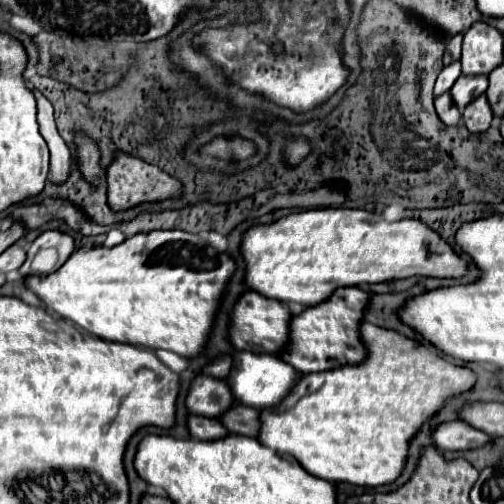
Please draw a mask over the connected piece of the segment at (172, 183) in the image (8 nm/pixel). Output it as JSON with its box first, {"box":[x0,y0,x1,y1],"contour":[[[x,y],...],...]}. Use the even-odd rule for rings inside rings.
{"box":[107,154,181,212],"contour":[[[117,154],[115,160],[111,162],[111,166],[107,168],[107,182],[109,182],[109,206],[117,212],[117,210],[125,210],[131,208],[135,204],[141,202],[155,202],[155,200],[165,200],[171,196],[177,196],[181,192],[181,182],[171,178],[169,174],[165,174],[163,170],[159,170],[153,164],[143,162],[137,156],[129,156],[129,154]]]}

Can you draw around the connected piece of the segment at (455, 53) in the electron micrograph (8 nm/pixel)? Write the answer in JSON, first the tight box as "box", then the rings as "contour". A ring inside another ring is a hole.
{"box":[443,34,463,66],"contour":[[[457,34],[449,40],[447,48],[445,48],[445,54],[443,54],[443,64],[449,66],[451,62],[457,62],[461,58],[461,40],[463,40],[463,34]]]}

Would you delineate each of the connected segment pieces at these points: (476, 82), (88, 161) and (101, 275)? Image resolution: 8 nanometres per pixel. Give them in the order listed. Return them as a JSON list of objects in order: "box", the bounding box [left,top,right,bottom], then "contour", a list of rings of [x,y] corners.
[{"box":[449,76,487,110],"contour":[[[459,76],[453,88],[449,90],[453,102],[459,110],[463,110],[471,100],[479,98],[487,90],[487,78],[485,76]]]},{"box":[77,134,101,184],"contour":[[[77,134],[77,160],[81,164],[81,174],[87,182],[97,184],[101,166],[99,166],[99,148],[93,144],[93,140]]]},{"box":[23,230,235,356],"contour":[[[153,230],[147,234],[135,234],[111,248],[75,248],[71,258],[67,258],[67,262],[55,272],[47,276],[27,276],[23,282],[39,296],[45,310],[53,310],[59,318],[75,322],[89,334],[109,342],[137,344],[177,352],[181,356],[195,356],[207,342],[219,296],[233,270],[235,262],[225,252],[211,248],[197,234],[183,230]]]}]

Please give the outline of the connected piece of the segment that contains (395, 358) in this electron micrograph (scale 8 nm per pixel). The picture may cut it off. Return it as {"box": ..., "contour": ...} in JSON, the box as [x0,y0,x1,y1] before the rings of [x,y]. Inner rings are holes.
{"box":[257,322,475,486],"contour":[[[369,322],[359,324],[359,338],[367,352],[365,360],[301,376],[277,406],[259,410],[261,426],[257,440],[279,454],[293,456],[317,478],[357,486],[381,486],[393,482],[401,474],[407,442],[419,430],[423,420],[433,416],[443,406],[445,398],[469,390],[475,384],[475,374],[469,368],[453,366],[435,348],[427,350],[403,334]]]}

